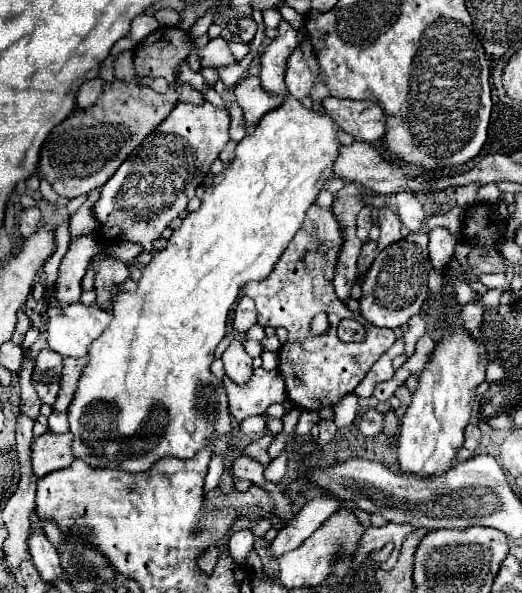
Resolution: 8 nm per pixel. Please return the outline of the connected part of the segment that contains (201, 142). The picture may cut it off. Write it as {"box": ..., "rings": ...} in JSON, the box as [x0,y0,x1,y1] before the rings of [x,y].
{"box":[92,103,230,253],"rings":[[[178,103],[178,107],[174,107],[174,111],[166,117],[166,123],[158,125],[102,187],[100,199],[92,207],[92,215],[100,225],[100,241],[130,241],[134,245],[140,245],[142,253],[150,253],[154,249],[154,241],[160,239],[170,221],[186,209],[188,201],[196,193],[196,187],[210,171],[210,165],[218,159],[220,151],[230,141],[228,127],[230,117],[224,109],[216,109],[210,103],[204,103],[202,107]]]}

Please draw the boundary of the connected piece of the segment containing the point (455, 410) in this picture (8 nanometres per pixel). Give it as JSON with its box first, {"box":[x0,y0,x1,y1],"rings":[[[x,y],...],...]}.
{"box":[374,329,486,479],"rings":[[[454,329],[452,333],[444,335],[436,347],[428,335],[418,339],[414,355],[408,357],[408,361],[394,373],[394,377],[390,381],[376,385],[374,397],[378,401],[388,401],[392,393],[398,389],[398,385],[402,385],[410,375],[422,373],[418,377],[420,387],[412,395],[412,403],[408,405],[400,427],[398,469],[402,473],[432,479],[444,475],[444,471],[456,465],[456,453],[464,445],[464,427],[468,425],[470,419],[474,393],[478,385],[486,379],[484,365],[486,365],[486,349],[476,341],[472,341],[466,331]]]}

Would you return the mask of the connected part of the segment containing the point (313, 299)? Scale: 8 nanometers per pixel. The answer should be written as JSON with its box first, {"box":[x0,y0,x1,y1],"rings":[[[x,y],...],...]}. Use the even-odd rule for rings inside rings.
{"box":[244,205,396,411],"rings":[[[312,205],[306,219],[282,257],[278,259],[274,271],[264,281],[250,281],[244,285],[244,295],[254,299],[258,311],[258,323],[270,325],[274,329],[284,327],[288,331],[288,341],[280,347],[278,371],[284,377],[288,399],[306,411],[318,411],[328,405],[336,405],[344,395],[350,395],[356,385],[364,379],[370,367],[386,353],[396,335],[388,327],[374,327],[366,323],[360,313],[352,313],[334,295],[332,279],[338,263],[338,255],[344,245],[344,227],[336,219],[334,211],[328,207]],[[318,313],[328,315],[328,331],[322,335],[312,335],[312,319]],[[352,317],[362,321],[366,327],[366,341],[362,343],[342,343],[336,335],[340,319]]]}

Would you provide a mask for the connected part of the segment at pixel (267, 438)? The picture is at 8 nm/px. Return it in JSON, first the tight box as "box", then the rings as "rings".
{"box":[244,431,275,466],"rings":[[[266,431],[266,434],[259,440],[256,440],[252,444],[250,444],[244,450],[244,453],[246,453],[246,455],[250,455],[250,457],[254,457],[254,459],[260,461],[260,463],[266,466],[271,461],[270,457],[268,456],[267,450],[274,438],[275,436],[272,431]]]}

